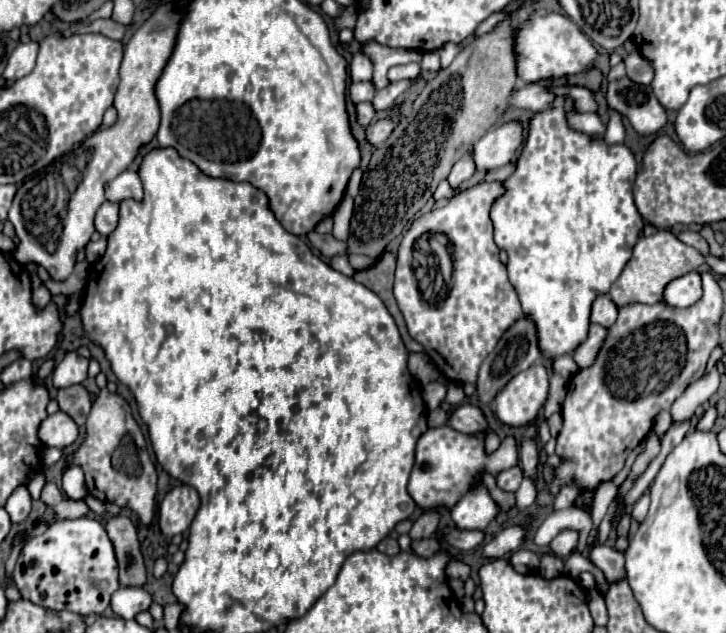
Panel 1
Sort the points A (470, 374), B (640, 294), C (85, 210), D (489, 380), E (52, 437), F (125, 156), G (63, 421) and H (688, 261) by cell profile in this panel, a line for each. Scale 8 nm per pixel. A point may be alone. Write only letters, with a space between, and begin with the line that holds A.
A
B H
C F
D
E G

